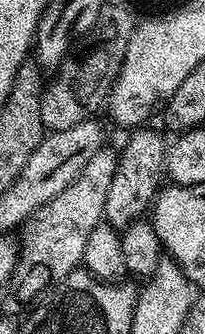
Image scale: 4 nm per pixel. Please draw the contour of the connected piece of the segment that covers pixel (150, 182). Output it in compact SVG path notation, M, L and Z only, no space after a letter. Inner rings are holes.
M139 128L135 134L119 150L119 167L113 176L113 184L109 188L109 196L105 200L103 217L106 225L112 226L120 232L140 221L143 214L148 213L149 207L154 203L156 194L159 193L165 182L165 163L167 150L165 142L158 138L151 128Z

